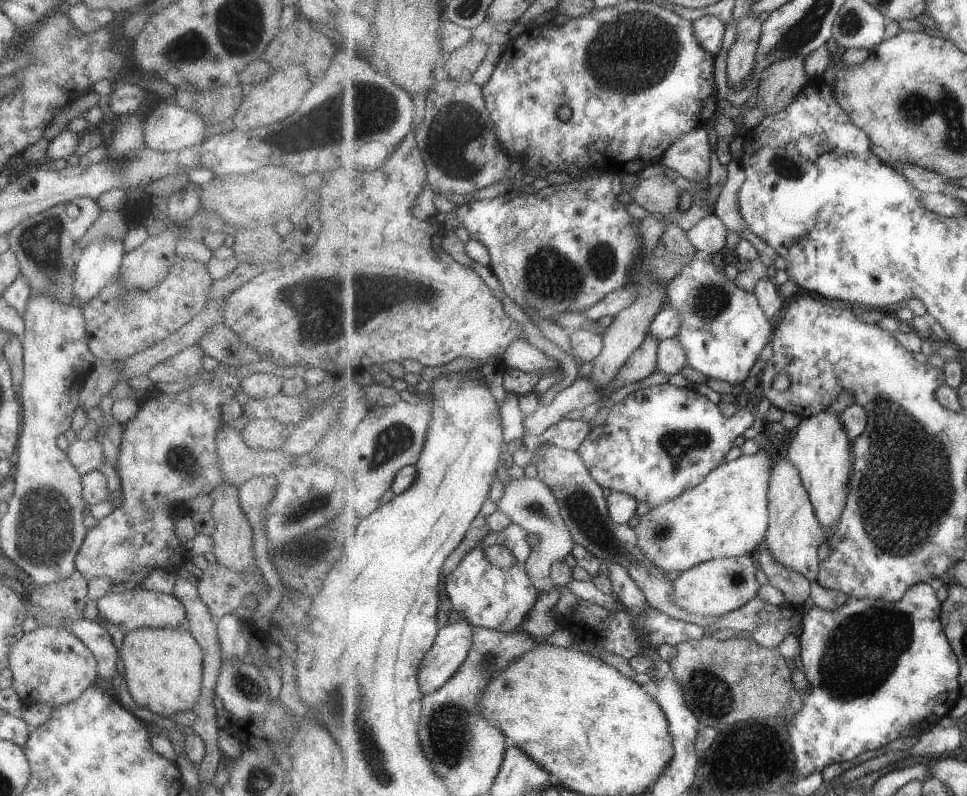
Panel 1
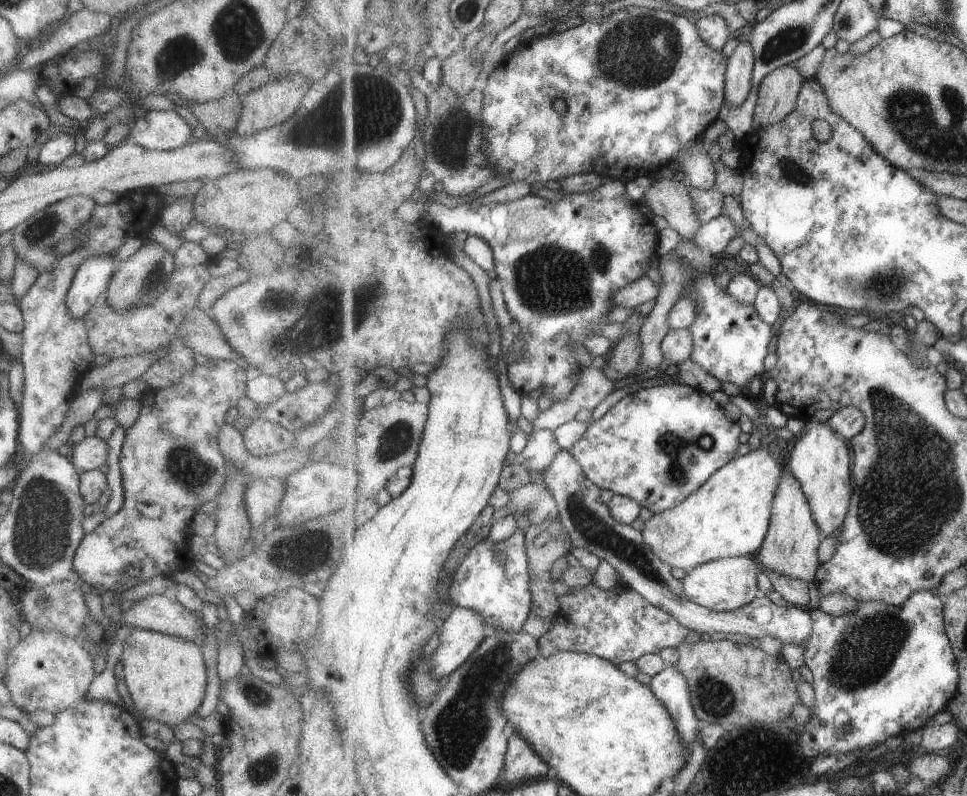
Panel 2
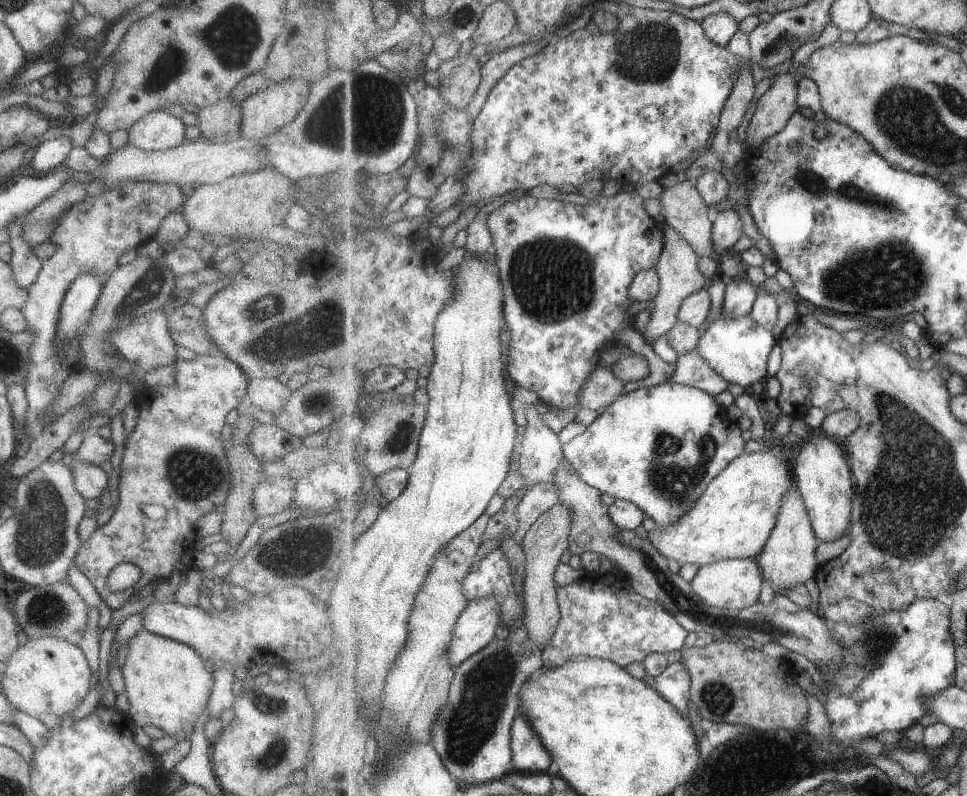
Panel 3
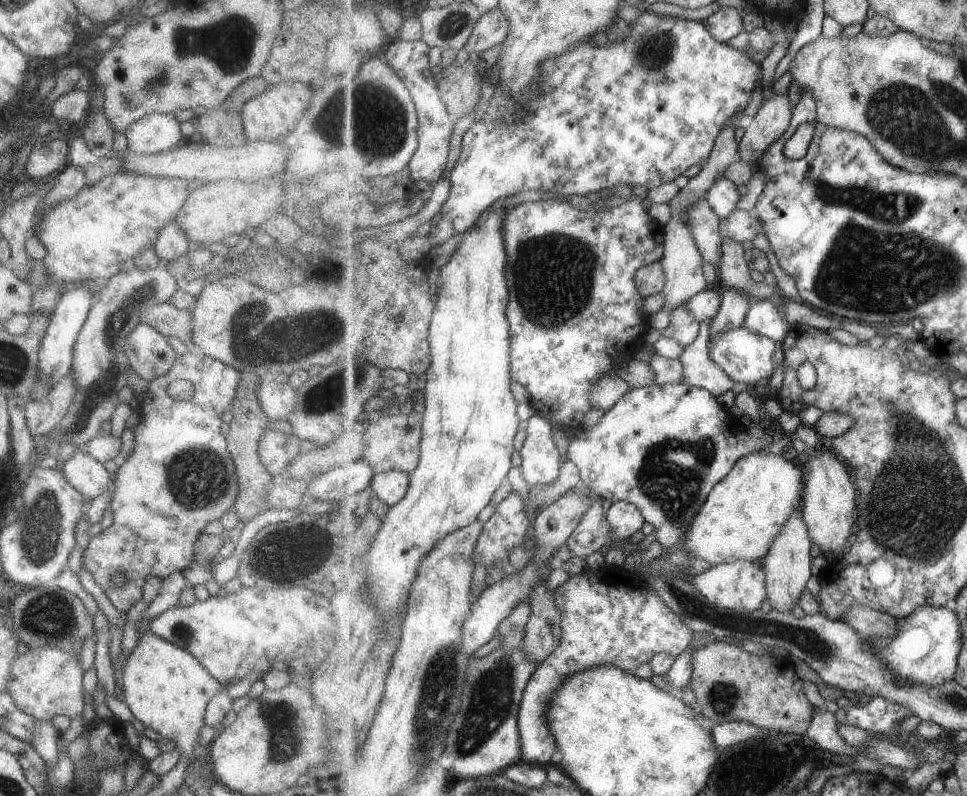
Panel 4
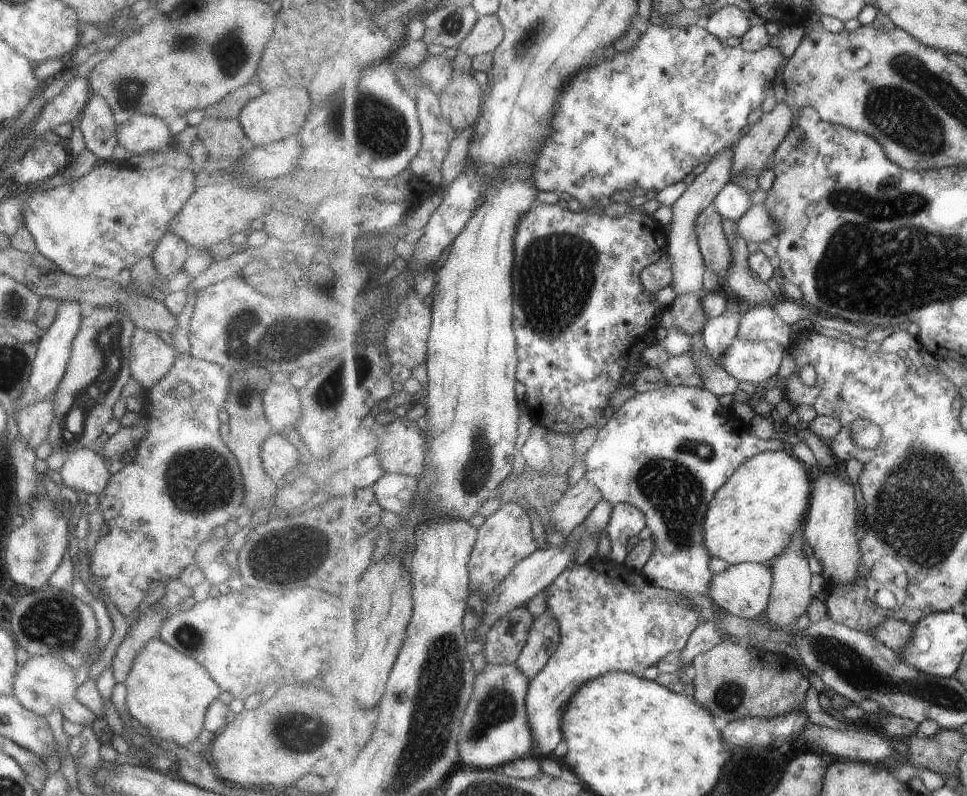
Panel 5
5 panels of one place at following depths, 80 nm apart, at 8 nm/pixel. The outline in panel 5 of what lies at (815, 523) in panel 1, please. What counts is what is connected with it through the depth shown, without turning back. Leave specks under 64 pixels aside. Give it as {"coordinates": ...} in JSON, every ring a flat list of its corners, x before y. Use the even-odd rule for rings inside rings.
{"coordinates":[[801,526,793,540,787,544,787,548,776,558,771,570,773,572,773,587,771,590,771,599,768,605,767,620,771,626,777,628,787,628,795,624,798,618,801,618,811,602,813,602,813,590,811,590,811,568,809,568,809,558,803,554,803,545,807,543,805,539,804,527]]}

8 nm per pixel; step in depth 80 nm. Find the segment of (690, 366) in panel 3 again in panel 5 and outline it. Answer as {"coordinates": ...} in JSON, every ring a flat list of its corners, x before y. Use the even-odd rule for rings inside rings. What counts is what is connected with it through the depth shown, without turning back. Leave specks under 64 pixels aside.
{"coordinates":[[703,332,692,336,689,352,697,360,705,390,712,391,717,397,737,393,740,382,733,378,729,372,726,372,709,354,709,350,705,346,705,334]]}

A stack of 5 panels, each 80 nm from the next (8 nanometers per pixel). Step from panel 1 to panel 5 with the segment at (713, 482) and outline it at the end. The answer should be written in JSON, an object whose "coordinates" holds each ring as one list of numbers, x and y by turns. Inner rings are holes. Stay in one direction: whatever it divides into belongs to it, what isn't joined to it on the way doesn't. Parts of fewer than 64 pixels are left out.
{"coordinates":[[783,450,766,451,741,464,705,512,703,530,711,558,737,565,766,564,779,556,803,526,811,502,811,482,803,462]]}

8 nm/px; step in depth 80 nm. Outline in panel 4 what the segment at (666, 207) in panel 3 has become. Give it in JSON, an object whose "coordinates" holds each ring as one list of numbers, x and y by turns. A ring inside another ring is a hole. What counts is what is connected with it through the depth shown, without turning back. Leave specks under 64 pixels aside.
{"coordinates":[[705,198,687,210,687,224,704,263,709,262,718,268,721,264,721,246,724,244,722,219,715,214]]}

